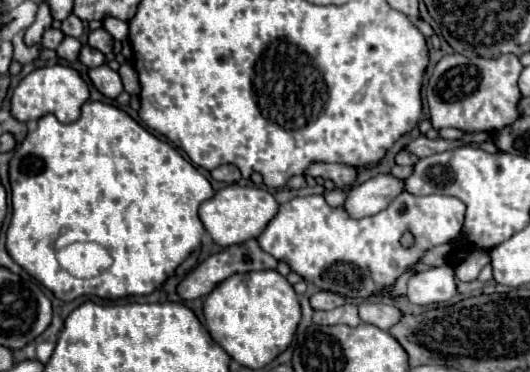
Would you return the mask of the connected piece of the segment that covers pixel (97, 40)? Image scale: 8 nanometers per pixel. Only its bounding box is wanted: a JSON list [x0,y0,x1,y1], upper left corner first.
[89,28,113,54]

